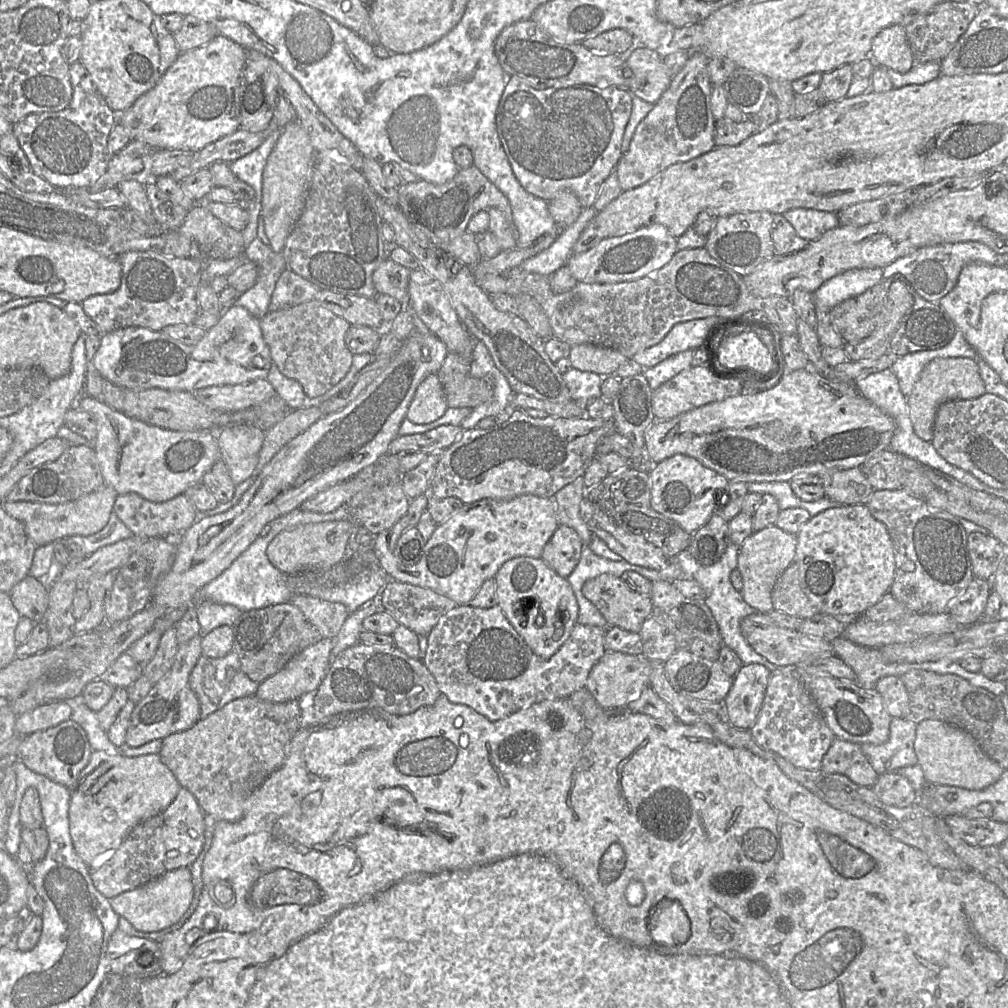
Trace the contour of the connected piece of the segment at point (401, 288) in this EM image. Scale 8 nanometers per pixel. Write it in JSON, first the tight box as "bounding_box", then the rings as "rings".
{"bounding_box":[373,258,412,307],"rings":[[[386,258],[373,272],[373,284],[378,294],[388,294],[408,307],[408,282],[412,270]]]}

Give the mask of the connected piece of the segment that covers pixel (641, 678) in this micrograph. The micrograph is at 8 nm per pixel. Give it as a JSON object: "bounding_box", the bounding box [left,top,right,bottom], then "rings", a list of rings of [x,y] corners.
{"bounding_box":[586,651,650,710],"rings":[[[606,651],[589,673],[586,686],[598,704],[606,710],[624,710],[649,687],[650,660],[643,655]]]}

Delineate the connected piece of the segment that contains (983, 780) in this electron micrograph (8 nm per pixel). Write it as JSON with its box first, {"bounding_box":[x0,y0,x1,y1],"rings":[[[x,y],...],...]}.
{"bounding_box":[914,719,1004,790],"rings":[[[927,719],[917,725],[914,750],[927,784],[983,790],[994,784],[1004,771],[984,753],[971,734],[939,720]]]}

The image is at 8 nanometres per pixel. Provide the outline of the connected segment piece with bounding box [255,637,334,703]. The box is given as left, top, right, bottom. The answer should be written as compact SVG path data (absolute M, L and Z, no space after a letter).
M322 638L295 655L280 671L259 684L255 696L261 700L282 703L310 697L324 680L330 664L334 640Z

